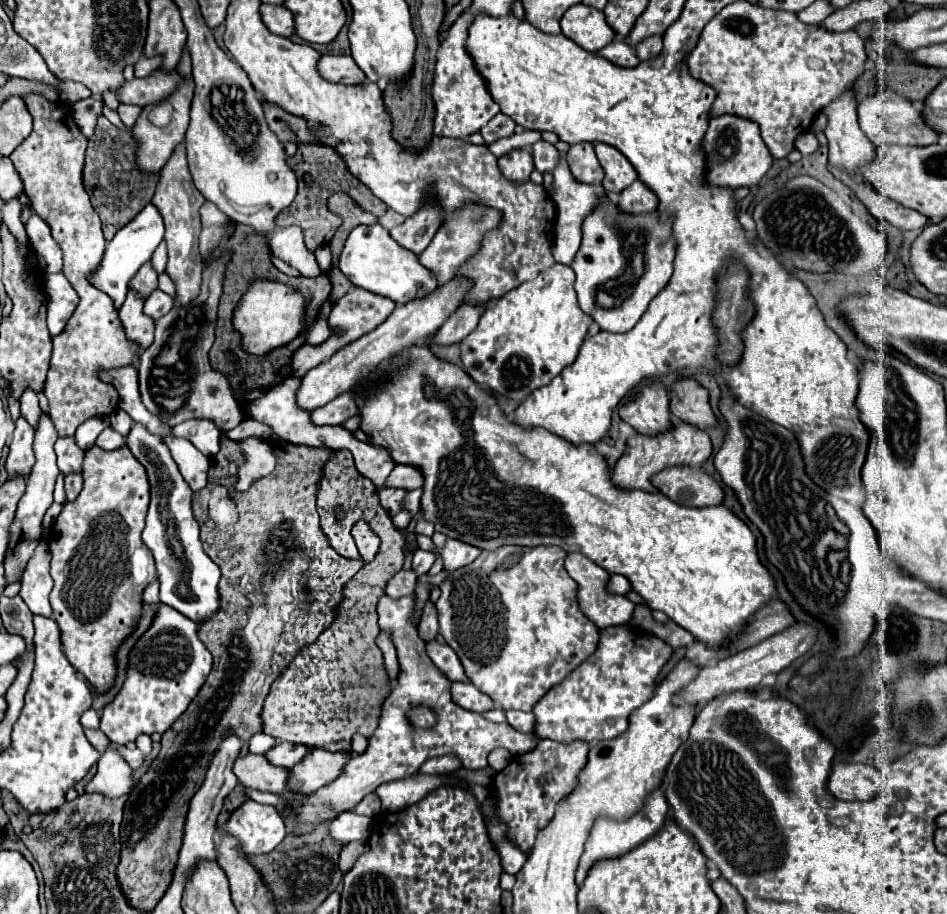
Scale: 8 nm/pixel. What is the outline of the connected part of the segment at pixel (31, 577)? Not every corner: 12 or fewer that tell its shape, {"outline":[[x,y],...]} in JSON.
{"outline":[[40,543],[24,571],[20,597],[30,611],[52,617],[48,545]]}

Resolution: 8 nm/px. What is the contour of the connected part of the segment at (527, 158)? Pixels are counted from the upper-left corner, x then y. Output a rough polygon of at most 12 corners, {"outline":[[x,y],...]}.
{"outline":[[514,149],[498,159],[510,181],[530,179],[534,169],[530,149]]}

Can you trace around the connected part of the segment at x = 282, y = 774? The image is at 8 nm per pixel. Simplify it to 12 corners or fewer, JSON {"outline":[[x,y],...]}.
{"outline":[[244,755],[232,773],[244,787],[268,793],[286,789],[288,769],[264,755]]}

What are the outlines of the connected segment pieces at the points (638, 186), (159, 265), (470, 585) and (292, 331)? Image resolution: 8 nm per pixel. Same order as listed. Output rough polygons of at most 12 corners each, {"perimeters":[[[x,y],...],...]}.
{"perimeters":[[[638,179],[618,197],[626,213],[650,213],[658,197]],[[164,241],[154,251],[150,263],[158,275],[166,267]],[[564,549],[452,571],[440,635],[504,711],[530,711],[598,629]],[[256,279],[234,307],[242,349],[266,355],[306,335],[322,345],[332,327],[306,323],[306,297]]]}

